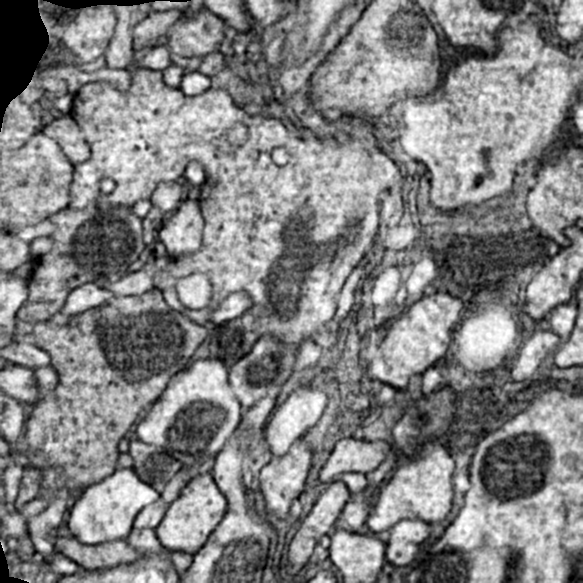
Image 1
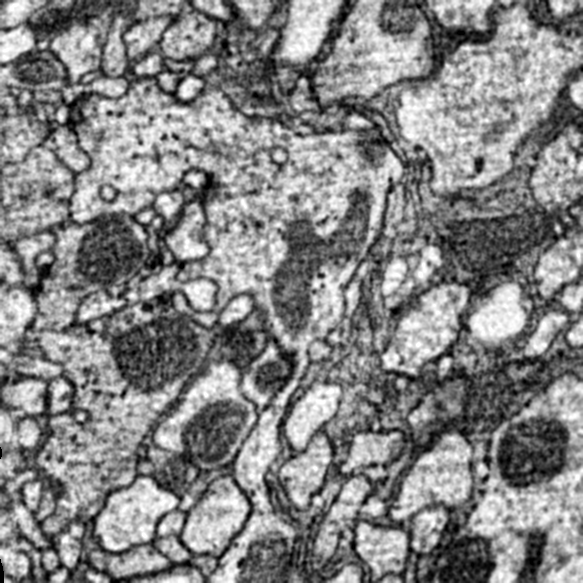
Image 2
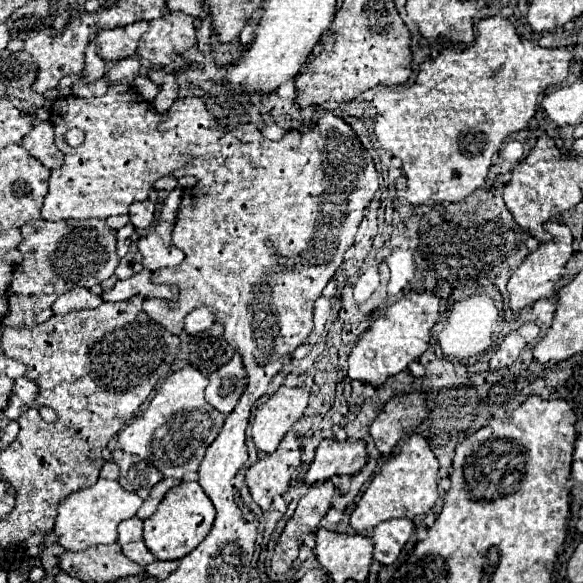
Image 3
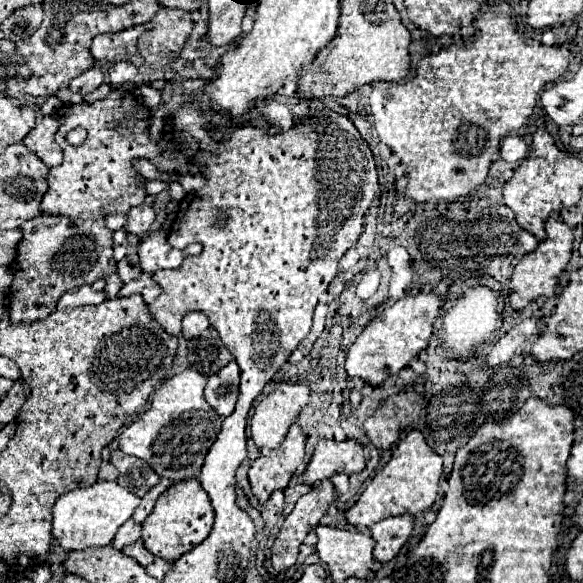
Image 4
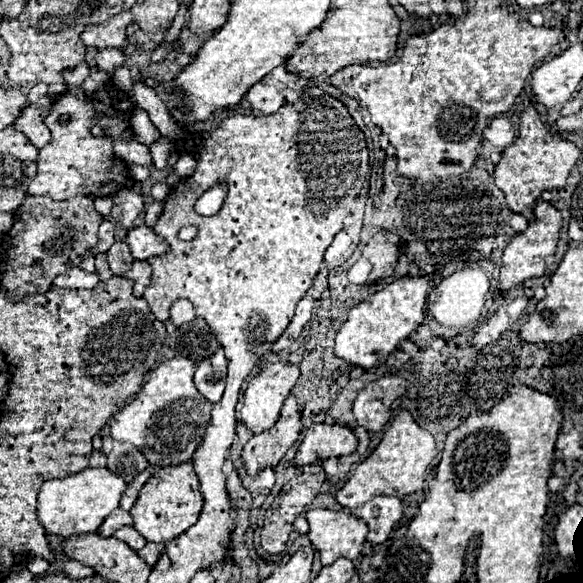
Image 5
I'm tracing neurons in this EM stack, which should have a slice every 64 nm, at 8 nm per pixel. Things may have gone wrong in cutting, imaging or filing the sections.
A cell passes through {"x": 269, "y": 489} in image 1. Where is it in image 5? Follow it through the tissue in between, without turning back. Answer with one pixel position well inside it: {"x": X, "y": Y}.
{"x": 264, "y": 449}

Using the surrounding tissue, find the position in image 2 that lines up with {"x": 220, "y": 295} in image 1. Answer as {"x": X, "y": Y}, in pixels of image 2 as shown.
{"x": 229, "y": 296}

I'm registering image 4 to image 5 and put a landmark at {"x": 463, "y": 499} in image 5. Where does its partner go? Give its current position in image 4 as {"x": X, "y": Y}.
{"x": 473, "y": 515}

